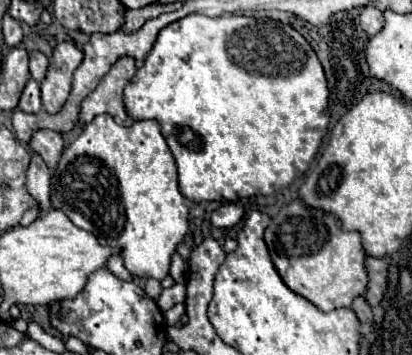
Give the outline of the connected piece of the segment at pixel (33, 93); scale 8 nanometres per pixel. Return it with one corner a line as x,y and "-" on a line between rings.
29,78
29,82
25,84
17,108
23,112
39,112
41,110
41,92
39,92
39,84
33,78

